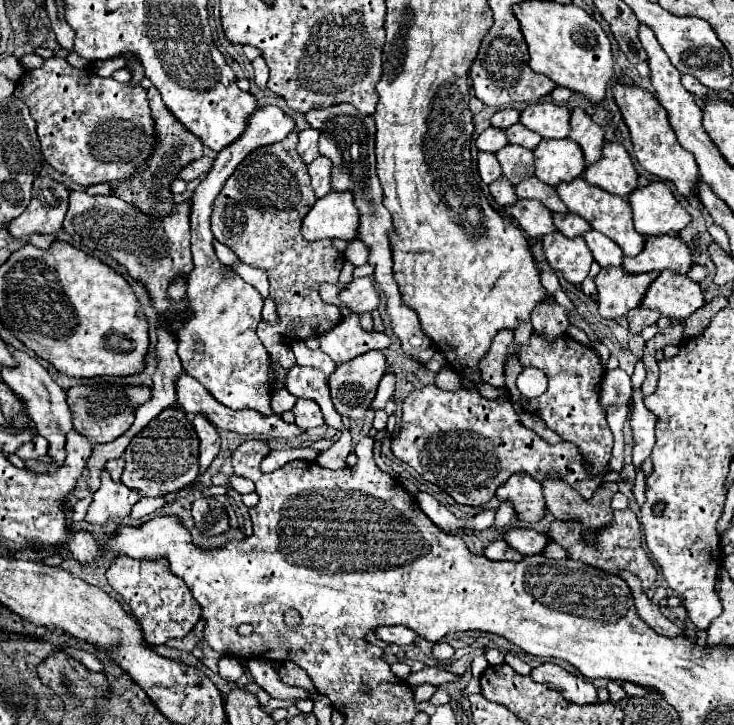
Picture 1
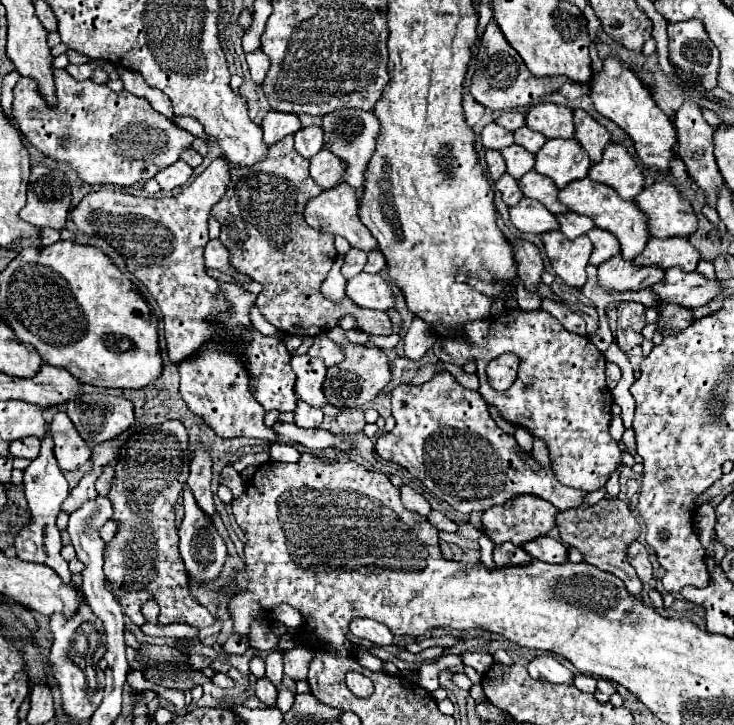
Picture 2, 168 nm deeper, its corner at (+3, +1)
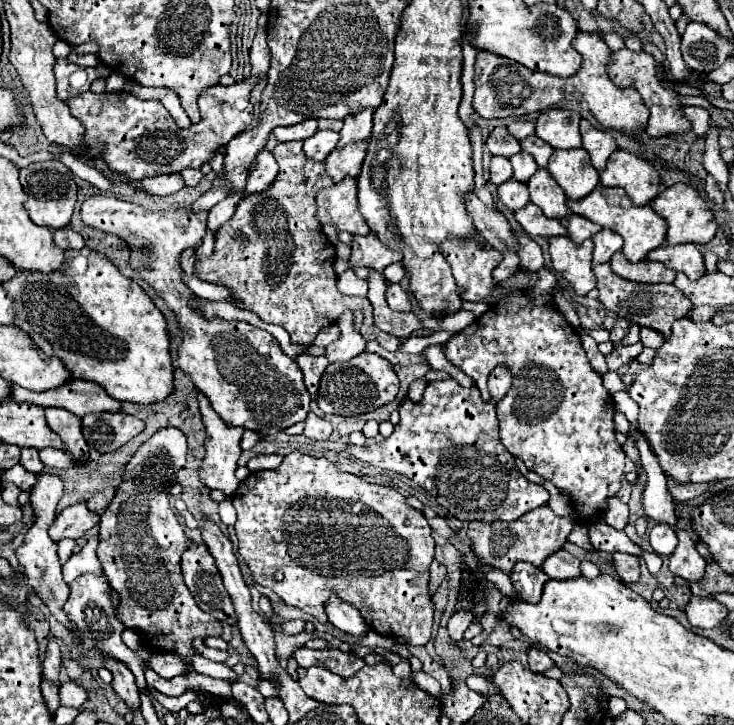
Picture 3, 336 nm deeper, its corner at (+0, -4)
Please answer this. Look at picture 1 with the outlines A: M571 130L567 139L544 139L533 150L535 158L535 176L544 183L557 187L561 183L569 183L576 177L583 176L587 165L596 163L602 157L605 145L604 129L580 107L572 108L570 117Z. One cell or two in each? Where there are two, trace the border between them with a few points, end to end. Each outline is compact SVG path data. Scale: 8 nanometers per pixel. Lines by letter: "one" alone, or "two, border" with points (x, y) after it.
A: two, border (568, 138), (571, 138), (581, 148), (587, 164)

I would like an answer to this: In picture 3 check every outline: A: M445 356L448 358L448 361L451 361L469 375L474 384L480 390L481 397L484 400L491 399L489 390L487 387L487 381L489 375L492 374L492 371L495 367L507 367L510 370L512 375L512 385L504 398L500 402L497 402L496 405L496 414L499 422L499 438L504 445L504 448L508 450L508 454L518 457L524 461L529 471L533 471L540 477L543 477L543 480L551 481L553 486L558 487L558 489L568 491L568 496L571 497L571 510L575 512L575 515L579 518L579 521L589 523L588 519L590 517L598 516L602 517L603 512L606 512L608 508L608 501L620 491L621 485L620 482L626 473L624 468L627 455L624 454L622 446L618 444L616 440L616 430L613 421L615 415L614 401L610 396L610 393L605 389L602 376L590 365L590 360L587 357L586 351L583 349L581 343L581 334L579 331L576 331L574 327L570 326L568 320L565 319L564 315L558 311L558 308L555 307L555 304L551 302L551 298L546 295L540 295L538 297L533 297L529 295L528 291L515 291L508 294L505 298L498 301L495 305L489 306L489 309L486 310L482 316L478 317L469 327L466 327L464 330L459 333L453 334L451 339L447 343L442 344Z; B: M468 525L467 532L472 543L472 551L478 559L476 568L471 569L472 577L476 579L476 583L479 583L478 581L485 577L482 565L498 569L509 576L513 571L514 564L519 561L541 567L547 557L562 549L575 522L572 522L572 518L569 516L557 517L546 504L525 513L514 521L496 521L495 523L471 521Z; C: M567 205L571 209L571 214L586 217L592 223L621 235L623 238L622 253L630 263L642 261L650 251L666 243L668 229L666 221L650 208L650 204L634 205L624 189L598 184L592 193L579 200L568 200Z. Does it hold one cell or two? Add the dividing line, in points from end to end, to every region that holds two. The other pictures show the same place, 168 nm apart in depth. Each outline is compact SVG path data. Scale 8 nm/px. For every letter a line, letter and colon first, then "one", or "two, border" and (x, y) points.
A: one
B: one
C: one

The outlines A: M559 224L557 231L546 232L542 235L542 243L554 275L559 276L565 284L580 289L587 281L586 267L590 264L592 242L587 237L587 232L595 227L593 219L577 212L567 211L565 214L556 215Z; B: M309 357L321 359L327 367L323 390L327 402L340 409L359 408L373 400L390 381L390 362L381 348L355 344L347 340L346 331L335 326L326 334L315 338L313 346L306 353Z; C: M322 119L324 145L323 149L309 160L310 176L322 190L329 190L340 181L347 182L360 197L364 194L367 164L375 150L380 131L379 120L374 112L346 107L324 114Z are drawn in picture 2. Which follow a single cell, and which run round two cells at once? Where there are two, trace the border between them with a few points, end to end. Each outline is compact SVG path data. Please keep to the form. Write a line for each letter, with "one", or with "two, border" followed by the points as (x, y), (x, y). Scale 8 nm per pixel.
A: two, border (559, 231), (570, 239), (579, 235), (585, 235)
B: two, border (327, 333), (342, 350), (344, 356), (339, 363), (327, 369)
C: two, border (323, 149), (327, 148), (330, 150), (344, 164), (341, 180)

